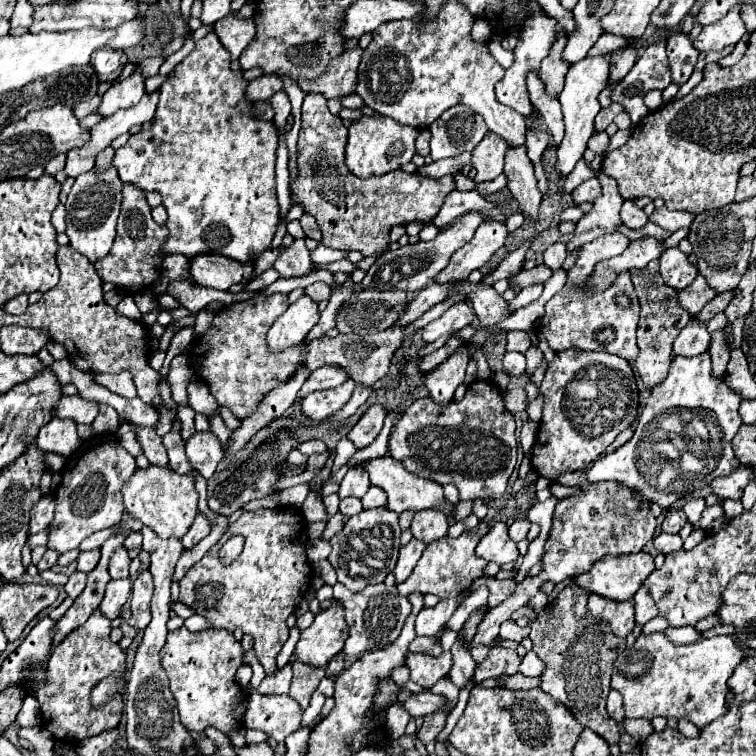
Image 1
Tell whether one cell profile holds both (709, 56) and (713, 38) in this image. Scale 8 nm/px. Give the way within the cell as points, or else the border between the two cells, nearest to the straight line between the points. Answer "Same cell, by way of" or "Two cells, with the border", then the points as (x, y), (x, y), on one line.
Two cells, with the border (699, 52), (722, 51), (722, 49), (725, 49), (730, 45), (735, 45)

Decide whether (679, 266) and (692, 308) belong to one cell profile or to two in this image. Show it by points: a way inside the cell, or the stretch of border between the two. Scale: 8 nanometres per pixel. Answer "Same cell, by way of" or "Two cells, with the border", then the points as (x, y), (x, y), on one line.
Two cells, with the border (679, 290), (688, 287), (688, 285), (690, 285), (690, 283), (694, 281), (698, 274)

